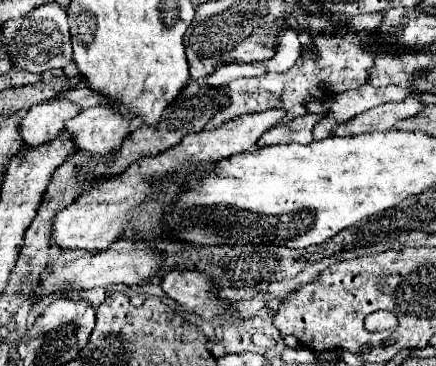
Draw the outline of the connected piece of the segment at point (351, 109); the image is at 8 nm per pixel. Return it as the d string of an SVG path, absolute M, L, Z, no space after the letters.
M360 87L356 91L346 91L334 97L330 111L314 125L312 135L316 141L322 141L326 137L332 135L332 129L336 125L342 125L346 121L350 121L354 115L364 113L372 107L378 107L380 103L388 103L388 101L400 101L404 99L408 93L412 93L412 87Z

